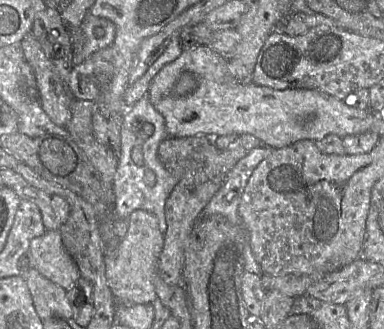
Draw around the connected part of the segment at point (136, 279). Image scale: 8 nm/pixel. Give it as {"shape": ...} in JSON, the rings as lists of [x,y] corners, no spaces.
{"shape":[[[134,210],[127,221],[127,232],[118,249],[113,255],[105,256],[106,280],[117,302],[151,304],[157,298],[154,278],[158,272],[158,258],[164,245],[164,236],[158,219],[146,210]]]}

